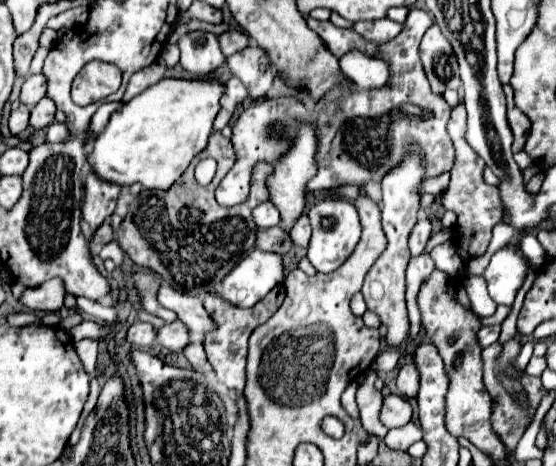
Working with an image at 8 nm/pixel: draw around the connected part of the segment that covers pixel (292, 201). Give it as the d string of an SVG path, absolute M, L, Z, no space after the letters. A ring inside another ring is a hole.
M302 122L298 126L294 144L288 148L286 154L280 156L280 160L274 164L272 174L266 180L268 186L268 194L270 194L270 202L278 208L280 212L280 228L288 234L294 226L294 222L302 216L304 208L306 208L306 184L314 178L316 170L318 170L318 162L316 162L316 152L318 152L318 134L316 128L308 122Z

